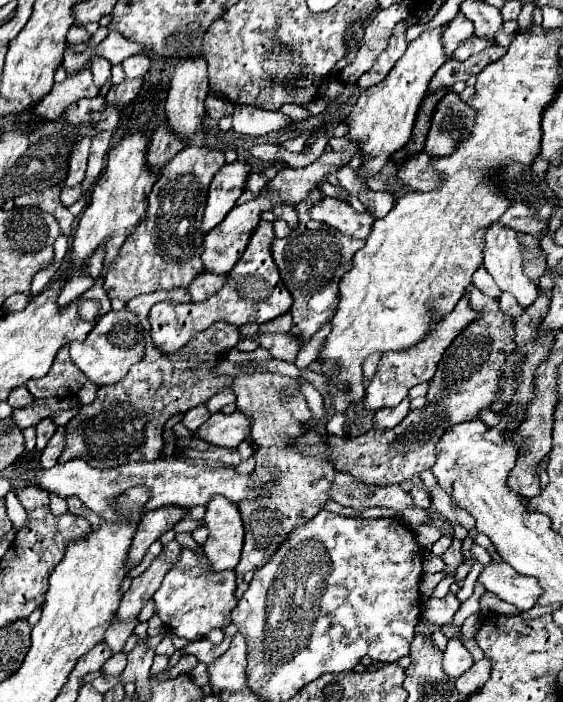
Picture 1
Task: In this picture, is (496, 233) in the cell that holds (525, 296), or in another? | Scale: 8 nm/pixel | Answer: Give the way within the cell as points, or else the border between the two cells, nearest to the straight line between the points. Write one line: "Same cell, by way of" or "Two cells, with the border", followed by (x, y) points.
Same cell, by way of (516, 265), (491, 241)

